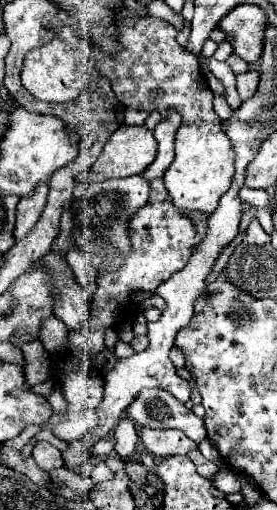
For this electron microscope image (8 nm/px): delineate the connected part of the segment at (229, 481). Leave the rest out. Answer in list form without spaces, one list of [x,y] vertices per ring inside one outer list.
[[[221,468],[221,470],[219,470],[219,474],[217,474],[217,478],[213,478],[213,486],[215,486],[215,488],[219,488],[221,492],[225,492],[225,494],[239,492],[239,488],[241,488],[241,484],[239,484],[237,476],[235,476],[233,472],[225,470],[225,468]]]

